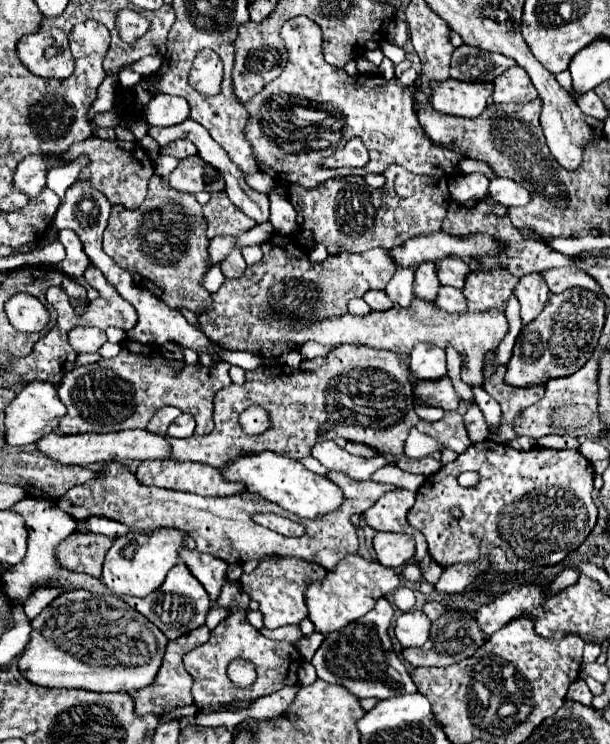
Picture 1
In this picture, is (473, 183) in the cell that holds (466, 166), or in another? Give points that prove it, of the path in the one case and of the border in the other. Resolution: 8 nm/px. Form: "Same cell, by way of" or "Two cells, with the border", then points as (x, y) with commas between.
Two cells, with the border (460, 175), (480, 173), (484, 174), (484, 176), (486, 176), (486, 178), (488, 178), (489, 181)

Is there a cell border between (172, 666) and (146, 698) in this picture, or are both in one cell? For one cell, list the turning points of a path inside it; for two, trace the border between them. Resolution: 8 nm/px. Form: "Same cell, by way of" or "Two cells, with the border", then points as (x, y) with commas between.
Same cell, by way of (166, 690)

